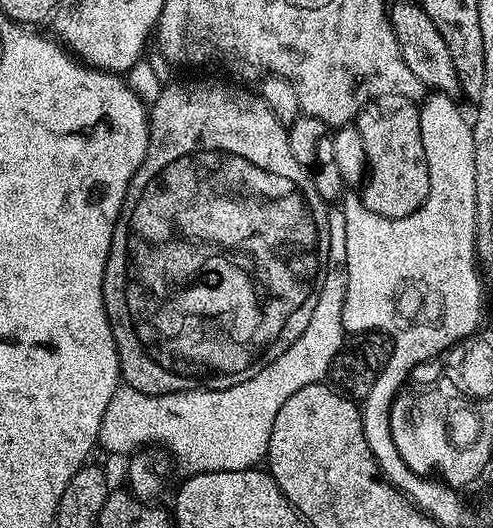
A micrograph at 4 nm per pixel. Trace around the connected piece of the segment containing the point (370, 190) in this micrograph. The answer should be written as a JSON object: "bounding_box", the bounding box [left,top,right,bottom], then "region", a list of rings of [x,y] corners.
{"bounding_box":[354,103,427,219],"region":[[[370,103],[358,114],[354,124],[364,144],[367,171],[360,197],[366,210],[390,219],[410,215],[427,198],[427,157],[420,138],[420,124],[417,109],[402,106],[388,110],[377,103]]]}

